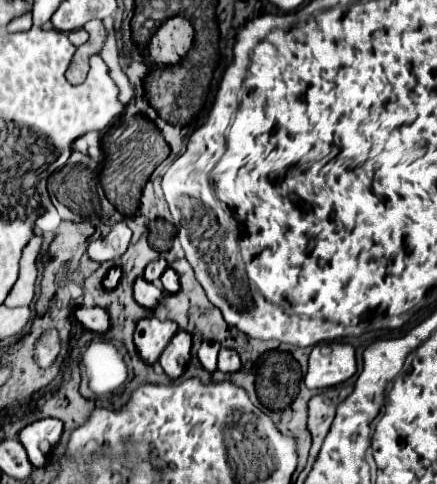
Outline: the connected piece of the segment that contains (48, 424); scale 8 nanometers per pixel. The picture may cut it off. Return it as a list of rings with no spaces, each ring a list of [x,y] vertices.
[[[44,418],[44,420],[38,420],[38,422],[30,424],[30,426],[26,426],[18,434],[18,440],[24,444],[24,448],[28,452],[28,458],[30,458],[30,462],[36,468],[48,466],[48,460],[42,454],[40,444],[42,442],[58,444],[60,442],[60,436],[62,436],[62,430],[64,430],[64,424],[60,420],[56,420],[56,418]]]

